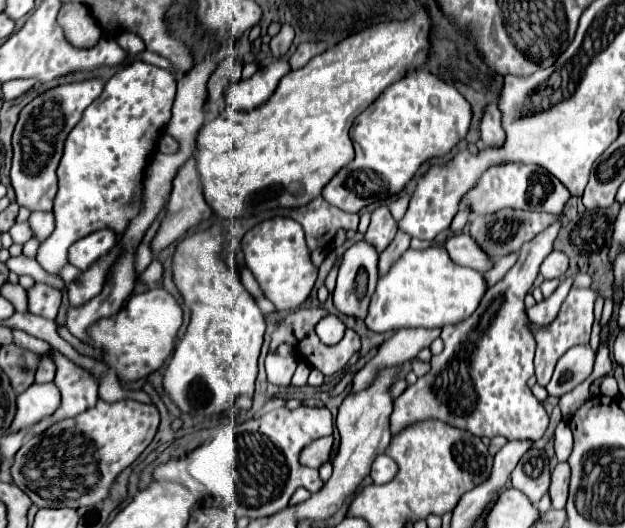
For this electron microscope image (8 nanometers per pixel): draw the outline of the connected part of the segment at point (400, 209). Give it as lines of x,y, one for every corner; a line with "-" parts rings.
404,195
404,197
400,197
400,199
396,199
396,201
390,203
390,211
392,211
392,215
394,215
398,221
404,217
404,213
406,213
406,209
408,209
408,201
410,201
410,195

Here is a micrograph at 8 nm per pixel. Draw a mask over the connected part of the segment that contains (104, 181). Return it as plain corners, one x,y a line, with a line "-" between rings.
134,61
132,67
124,67
122,71
114,73
110,81
106,81
102,95
92,103
92,107
86,107
80,123
72,129
72,133
66,139
64,155
58,165
58,193
52,209
56,229
38,247
36,261
40,261
40,265
48,273
58,275
58,269
68,263
68,247
76,243
80,237
86,237
92,231
104,227
112,227
116,233
124,233
128,221
132,219
132,211
128,205
138,191
138,183
142,183
152,153
156,151
156,139
170,119
174,95
176,79
170,73
166,73
166,69
156,69
150,63

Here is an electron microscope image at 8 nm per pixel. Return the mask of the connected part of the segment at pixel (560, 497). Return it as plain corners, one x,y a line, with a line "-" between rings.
558,463
554,467
548,495
552,499
554,509
564,509
564,503
568,499
568,463

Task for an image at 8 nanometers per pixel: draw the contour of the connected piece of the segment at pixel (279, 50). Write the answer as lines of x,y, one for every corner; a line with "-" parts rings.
282,23
280,31
272,37
270,41
270,51
274,57
284,57
292,45
292,39
294,39
294,29
288,25
288,23

